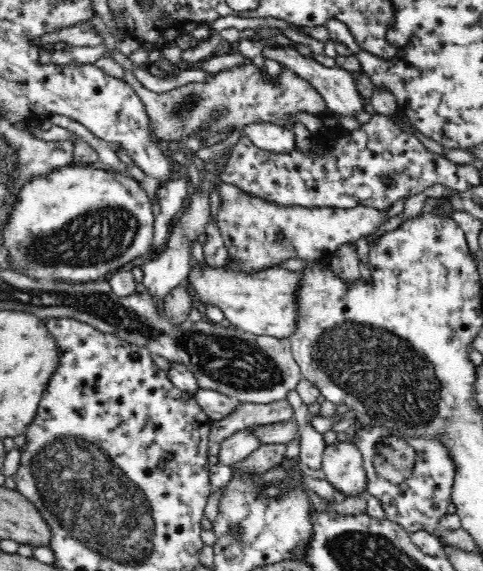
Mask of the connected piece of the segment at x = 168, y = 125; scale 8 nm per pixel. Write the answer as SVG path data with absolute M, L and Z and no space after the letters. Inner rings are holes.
M119 49L111 51L111 58L121 64L124 70L124 78L133 91L135 91L146 107L150 116L150 124L154 134L165 142L179 141L183 143L185 136L197 128L215 108L226 108L224 117L212 128L211 133L225 129L228 125L233 125L239 129L245 124L251 122L276 122L292 128L295 117L292 113L305 111L310 114L321 114L327 108L323 102L320 92L312 87L307 87L305 81L299 78L293 72L283 68L283 72L278 77L276 84L263 79L260 71L255 65L249 64L241 67L233 67L228 71L220 71L206 83L192 82L186 85L176 87L167 92L153 92L141 82L137 81L134 70L137 68L127 55L124 55Z

